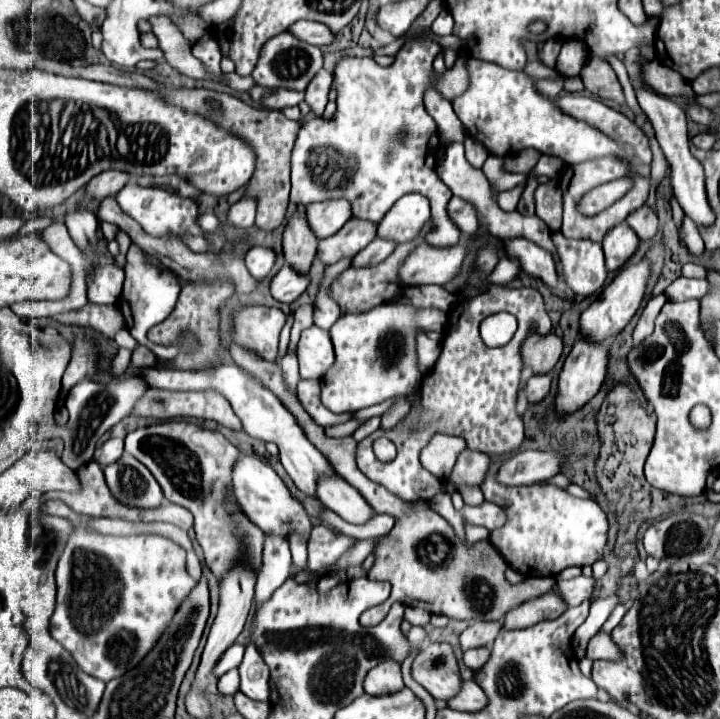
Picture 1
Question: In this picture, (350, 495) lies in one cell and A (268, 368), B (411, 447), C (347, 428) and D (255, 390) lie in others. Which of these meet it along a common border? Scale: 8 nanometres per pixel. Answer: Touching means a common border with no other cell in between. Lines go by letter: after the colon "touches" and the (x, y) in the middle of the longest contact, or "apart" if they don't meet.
A: touches (358, 491)
B: apart
C: apart
D: touches (317, 483)

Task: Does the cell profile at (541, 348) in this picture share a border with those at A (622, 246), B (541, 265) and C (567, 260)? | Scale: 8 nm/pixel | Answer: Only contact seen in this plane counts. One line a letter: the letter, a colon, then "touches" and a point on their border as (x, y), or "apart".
A: apart
B: apart
C: apart

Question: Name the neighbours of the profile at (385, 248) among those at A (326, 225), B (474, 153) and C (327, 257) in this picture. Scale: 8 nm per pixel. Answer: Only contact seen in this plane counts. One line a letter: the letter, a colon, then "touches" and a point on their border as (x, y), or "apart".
A: apart
B: apart
C: touches (363, 248)

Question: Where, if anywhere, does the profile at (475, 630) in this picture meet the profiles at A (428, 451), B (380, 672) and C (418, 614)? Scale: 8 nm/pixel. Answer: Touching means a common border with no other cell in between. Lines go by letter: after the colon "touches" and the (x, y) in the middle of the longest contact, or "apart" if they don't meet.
A: apart
B: apart
C: apart

